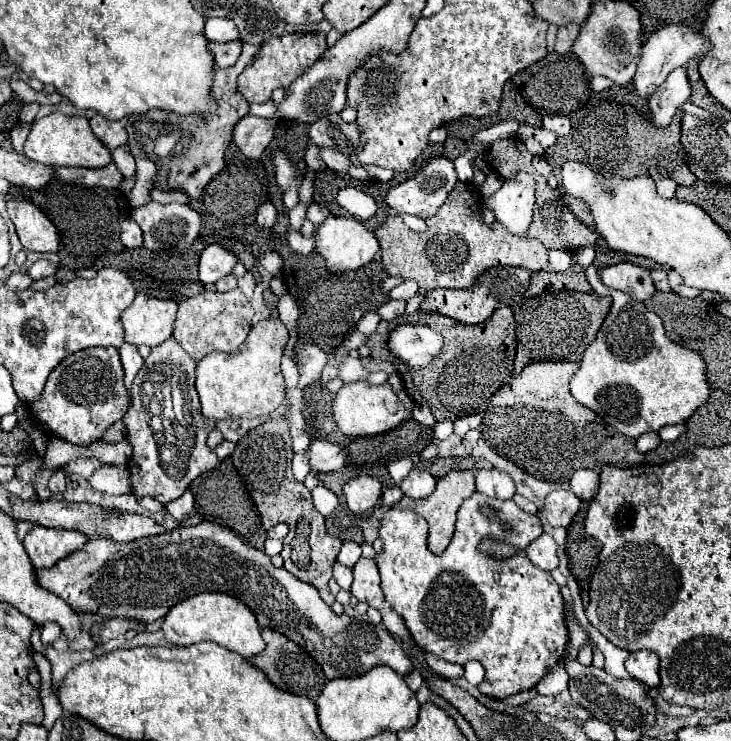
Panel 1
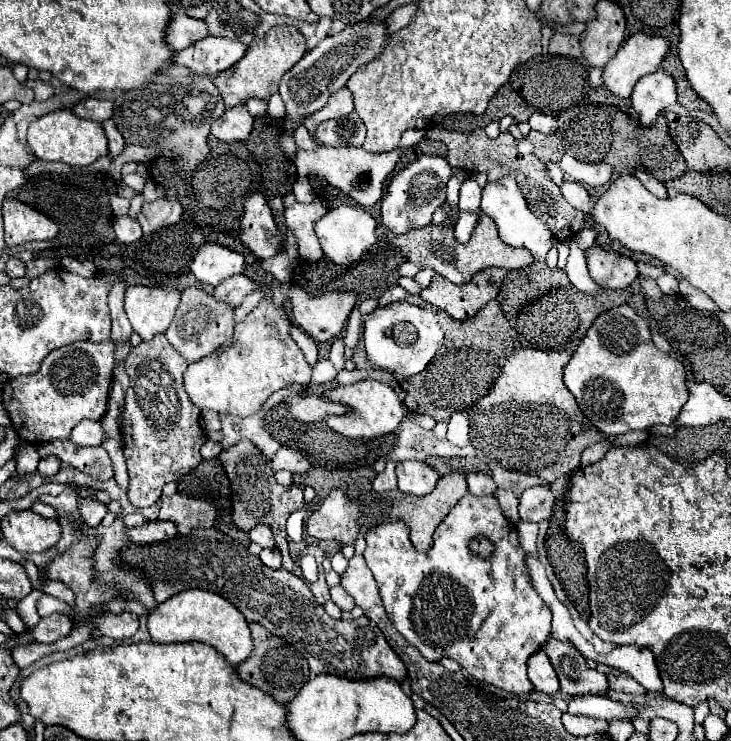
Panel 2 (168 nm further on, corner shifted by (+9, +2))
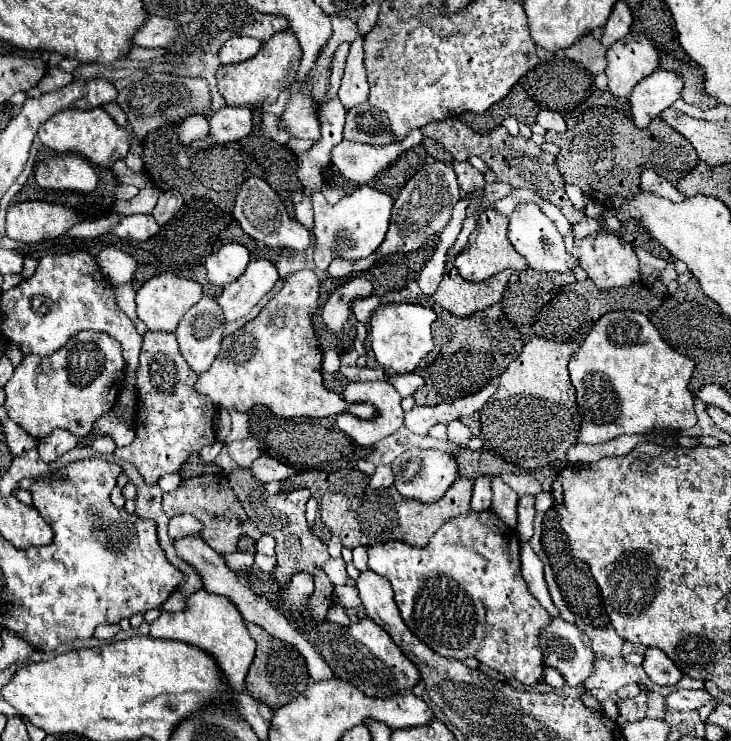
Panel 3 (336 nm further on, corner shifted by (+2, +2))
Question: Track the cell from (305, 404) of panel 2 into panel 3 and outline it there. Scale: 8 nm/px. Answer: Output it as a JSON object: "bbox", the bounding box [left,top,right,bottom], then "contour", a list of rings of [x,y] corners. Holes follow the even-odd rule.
{"bbox":[196,271,374,419],"contour":[[[296,271],[286,277],[282,291],[270,299],[260,315],[240,327],[234,335],[222,339],[222,353],[214,359],[212,367],[202,373],[196,381],[196,391],[210,397],[218,409],[226,411],[248,411],[254,405],[268,407],[274,415],[283,418],[294,417],[330,417],[340,413],[354,413],[360,419],[374,417],[374,407],[366,403],[348,403],[334,391],[326,389],[322,383],[322,349],[314,333],[312,317],[318,309],[320,281],[314,271]]]}

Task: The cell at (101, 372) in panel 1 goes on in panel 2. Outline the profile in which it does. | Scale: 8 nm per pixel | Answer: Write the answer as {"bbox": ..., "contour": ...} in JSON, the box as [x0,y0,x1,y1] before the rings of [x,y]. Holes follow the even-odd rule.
{"bbox":[3,341,115,445],"contour":[[[79,341],[55,349],[43,363],[39,373],[31,377],[17,377],[3,385],[3,405],[11,417],[17,435],[31,443],[43,445],[55,439],[69,439],[71,429],[83,421],[99,421],[105,415],[107,391],[113,383],[115,345],[111,341],[91,343]]]}

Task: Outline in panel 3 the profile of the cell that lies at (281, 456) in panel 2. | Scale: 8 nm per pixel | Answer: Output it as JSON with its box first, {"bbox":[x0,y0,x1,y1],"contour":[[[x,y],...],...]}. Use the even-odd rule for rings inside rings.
{"bbox":[250,455,294,483],"contour":[[[260,455],[252,465],[250,465],[252,477],[260,483],[270,483],[270,481],[284,481],[294,475],[294,469],[288,465],[282,465],[282,461],[270,457],[270,455]]]}

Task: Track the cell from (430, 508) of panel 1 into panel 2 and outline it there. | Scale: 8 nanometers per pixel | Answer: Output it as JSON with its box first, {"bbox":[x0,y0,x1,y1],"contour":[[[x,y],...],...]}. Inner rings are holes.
{"bbox":[307,473,467,551],"contour":[[[449,473],[439,477],[435,489],[425,497],[413,497],[403,495],[399,489],[387,491],[387,493],[359,493],[357,497],[351,497],[343,493],[341,489],[333,489],[323,503],[315,507],[315,511],[307,519],[307,533],[315,539],[335,539],[341,543],[355,543],[357,537],[363,537],[369,529],[375,525],[389,521],[389,519],[405,519],[411,527],[411,543],[417,551],[429,551],[433,545],[433,533],[439,527],[439,523],[447,517],[449,509],[467,493],[467,481],[465,473]]]}

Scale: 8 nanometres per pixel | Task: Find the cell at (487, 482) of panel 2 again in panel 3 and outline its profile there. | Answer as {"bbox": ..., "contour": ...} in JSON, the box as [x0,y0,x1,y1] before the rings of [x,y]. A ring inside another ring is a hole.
{"bbox":[472,477,492,511],"contour":[[[478,477],[472,491],[472,509],[474,511],[486,511],[492,503],[492,489],[490,489],[492,477]]]}

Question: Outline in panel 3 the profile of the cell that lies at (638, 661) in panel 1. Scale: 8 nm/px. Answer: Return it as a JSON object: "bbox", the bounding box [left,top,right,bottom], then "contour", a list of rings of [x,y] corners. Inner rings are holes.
{"bbox":[642,647,682,685],"contour":[[[656,647],[646,651],[642,667],[646,675],[658,685],[676,685],[682,679],[682,671],[674,665],[674,661]]]}

